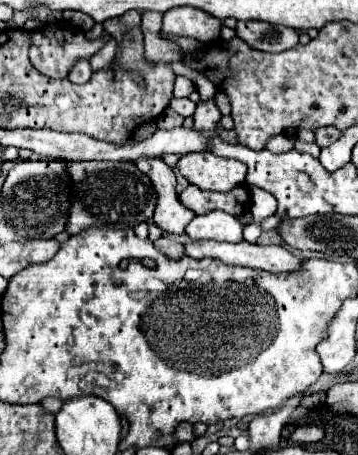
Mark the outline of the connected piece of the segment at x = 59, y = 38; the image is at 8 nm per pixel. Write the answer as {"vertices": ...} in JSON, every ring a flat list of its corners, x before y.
{"vertices":[[63,20,57,24,47,24,41,30,33,32,31,42,33,42,33,46,31,46,29,58,35,64,35,68,49,78,65,78,75,60,91,58,103,46,103,40,87,40,83,30,71,26,69,22,63,22]]}

